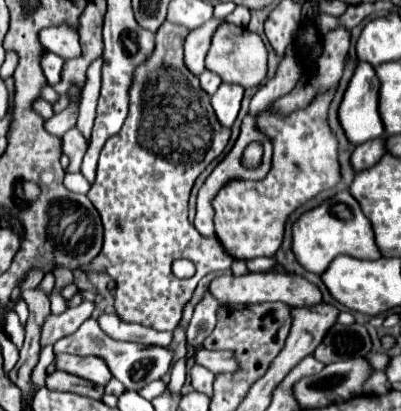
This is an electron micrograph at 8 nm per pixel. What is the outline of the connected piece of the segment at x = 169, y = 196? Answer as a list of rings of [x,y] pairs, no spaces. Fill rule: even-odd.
[[[170,21],[162,23],[162,43],[158,43],[156,35],[154,53],[142,65],[138,65],[138,69],[134,69],[134,85],[130,85],[126,123],[120,133],[110,137],[102,147],[96,181],[88,191],[88,199],[102,217],[104,247],[94,261],[78,267],[80,271],[86,267],[88,271],[110,275],[116,281],[116,313],[128,323],[140,323],[156,331],[174,331],[182,319],[184,305],[190,301],[196,289],[196,283],[210,271],[224,271],[232,265],[232,257],[222,249],[220,241],[216,237],[202,237],[188,221],[190,189],[206,165],[224,151],[230,139],[230,129],[218,123],[210,105],[210,95],[202,91],[198,77],[186,69],[186,35],[188,29],[182,25],[174,25]],[[180,257],[190,259],[196,265],[196,275],[192,279],[176,279],[172,275],[170,265]]]

